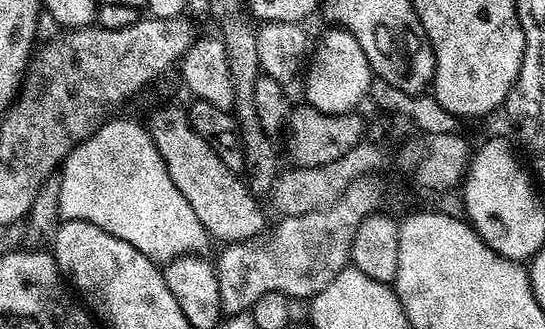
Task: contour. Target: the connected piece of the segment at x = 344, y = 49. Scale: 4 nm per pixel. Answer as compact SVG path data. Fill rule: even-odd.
M334 25L313 48L304 75L304 95L307 106L331 115L349 114L372 89L372 66L366 59L362 45L348 30Z

